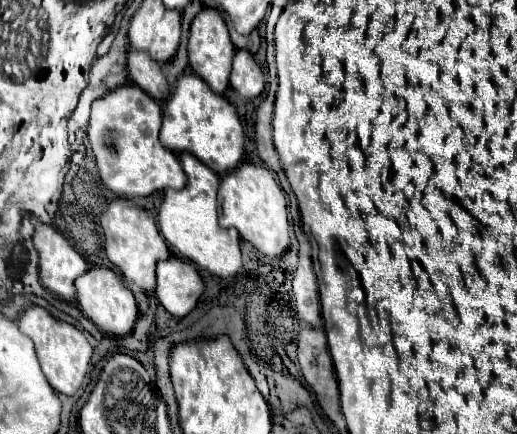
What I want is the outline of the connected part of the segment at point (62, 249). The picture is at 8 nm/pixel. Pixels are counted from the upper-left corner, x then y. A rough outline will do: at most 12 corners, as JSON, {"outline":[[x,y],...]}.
{"outline":[[50,224],[36,226],[42,284],[72,300],[86,260]]}

